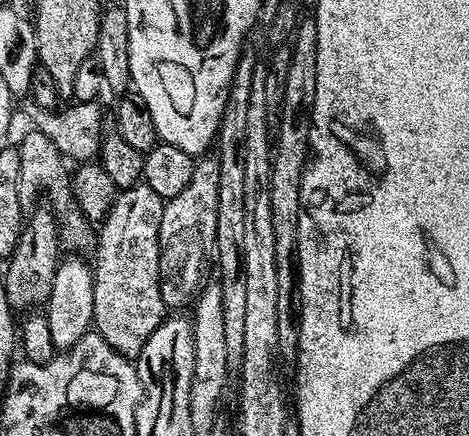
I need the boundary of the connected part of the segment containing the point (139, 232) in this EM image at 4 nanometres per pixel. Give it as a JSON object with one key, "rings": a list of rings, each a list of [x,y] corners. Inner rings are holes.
{"rings":[[[139,182],[130,188],[123,188],[114,198],[112,210],[106,215],[106,219],[101,221],[99,230],[96,232],[96,247],[93,249],[94,260],[92,259],[92,269],[94,275],[94,294],[95,294],[95,312],[93,327],[102,335],[104,342],[108,342],[108,346],[112,346],[112,350],[116,350],[121,356],[136,358],[144,350],[144,342],[148,342],[148,338],[152,335],[160,325],[162,325],[164,317],[167,315],[168,309],[166,303],[162,300],[160,294],[160,222],[162,221],[162,205],[164,201],[160,194],[156,194],[156,190],[152,190],[145,182]]]}

